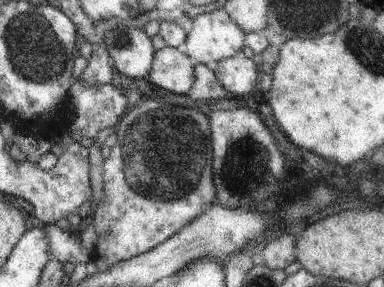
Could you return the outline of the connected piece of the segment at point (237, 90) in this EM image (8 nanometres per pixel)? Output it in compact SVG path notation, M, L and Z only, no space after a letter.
M242 51L220 60L214 73L217 75L217 80L237 96L249 94L261 76L253 60L245 57Z

